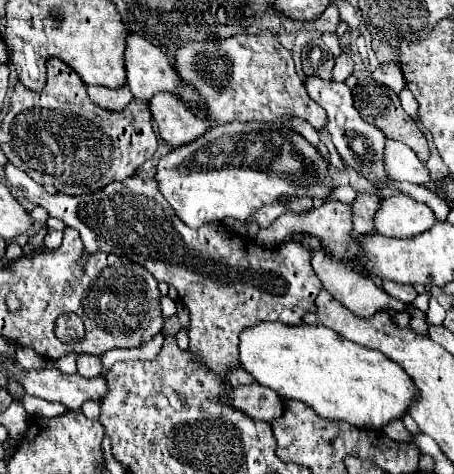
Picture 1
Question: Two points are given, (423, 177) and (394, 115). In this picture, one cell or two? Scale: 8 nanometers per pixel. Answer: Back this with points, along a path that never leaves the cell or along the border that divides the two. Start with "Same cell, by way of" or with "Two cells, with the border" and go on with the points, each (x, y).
Two cells, with the border (386, 139), (403, 142), (403, 144), (412, 148), (417, 158), (423, 162)

